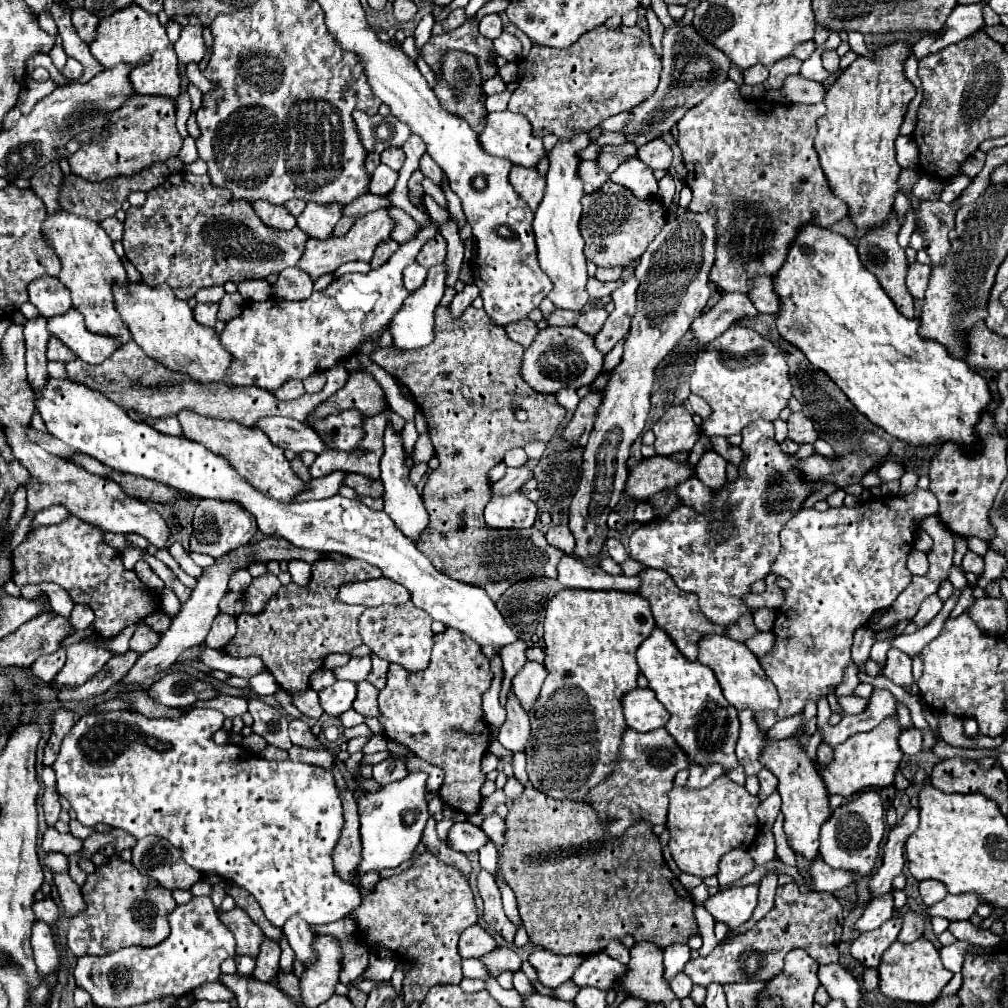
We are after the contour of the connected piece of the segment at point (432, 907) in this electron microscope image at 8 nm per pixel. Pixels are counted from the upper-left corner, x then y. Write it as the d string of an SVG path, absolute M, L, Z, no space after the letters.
M424 853L420 855L410 869L384 877L378 881L374 891L368 895L362 895L362 903L350 913L356 917L358 923L358 937L368 949L388 949L398 959L410 961L412 969L403 980L403 992L405 1003L422 1001L426 997L426 991L440 983L460 983L462 981L462 957L458 955L458 939L464 929L476 923L476 907L474 907L474 895L470 891L468 881L460 875L458 869L442 863L436 855Z

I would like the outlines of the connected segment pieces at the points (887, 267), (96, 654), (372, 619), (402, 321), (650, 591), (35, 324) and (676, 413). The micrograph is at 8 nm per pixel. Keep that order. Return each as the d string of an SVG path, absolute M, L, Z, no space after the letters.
M896 209L890 211L890 217L886 223L882 223L882 227L872 227L870 231L866 231L860 241L858 241L858 255L860 255L860 261L862 265L878 279L878 283L882 285L882 289L888 293L888 297L894 301L894 305L898 307L898 311L904 315L904 317L916 317L916 309L914 309L914 301L912 301L912 295L908 293L906 289L906 283L904 283L904 277L906 277L906 255L904 255L904 249L898 245L898 231L900 231L900 223L898 223L898 213Z
M98 635L98 639L102 639L102 641L88 641L88 639L84 639L84 641L78 641L78 643L66 647L66 657L68 659L66 659L64 669L54 679L56 685L72 685L72 687L78 687L78 685L86 683L86 679L94 677L108 663L108 659L112 657L112 651L106 649L104 643L106 641L112 641L114 637L102 637L102 635Z
M412 603L380 605L380 607L366 609L362 613L360 635L362 635L362 641L372 649L372 653L388 659L390 663L398 663L408 671L420 671L420 669L426 669L430 663L432 637L434 637L430 625L432 625L430 615L414 607Z
M438 265L438 267L432 267L428 271L428 277L424 281L422 287L418 287L416 291L412 291L408 295L408 299L404 301L402 309L394 315L392 323L390 323L390 333L392 333L392 347L400 353L404 351L416 351L420 347L426 347L432 343L434 339L434 311L439 305L440 300L444 294L446 281L446 265Z
M646 567L644 571L638 573L640 577L640 589L638 593L648 599L650 607L652 607L652 615L656 619L656 625L670 635L670 639L674 641L674 645L680 649L682 655L686 655L690 661L698 661L698 643L704 635L724 635L726 627L722 625L714 625L712 621L708 621L700 607L698 607L698 597L694 593L686 593L686 591L680 591L674 583L672 583L672 577L662 571L662 569L652 569L652 567Z
M38 315L24 323L24 337L26 337L26 371L30 383L38 383L42 387L42 379L48 377L46 371L46 345L50 339L48 333L48 319Z
M670 407L660 421L654 425L656 435L656 453L658 455L672 455L680 451L688 451L694 447L694 443L700 439L702 431L698 425L694 425L692 415L682 407Z

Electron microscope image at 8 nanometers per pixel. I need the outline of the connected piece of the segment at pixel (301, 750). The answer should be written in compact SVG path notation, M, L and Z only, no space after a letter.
M294 745L290 749L290 759L292 761L302 761L302 763L310 763L310 765L320 765L326 771L332 773L332 765L334 765L334 755L326 749L312 749L312 747L298 747Z

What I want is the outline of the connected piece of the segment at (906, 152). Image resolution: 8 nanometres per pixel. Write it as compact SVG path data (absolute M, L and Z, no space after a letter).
M899 135L895 141L896 159L902 168L915 168L919 163L917 143L911 136Z

